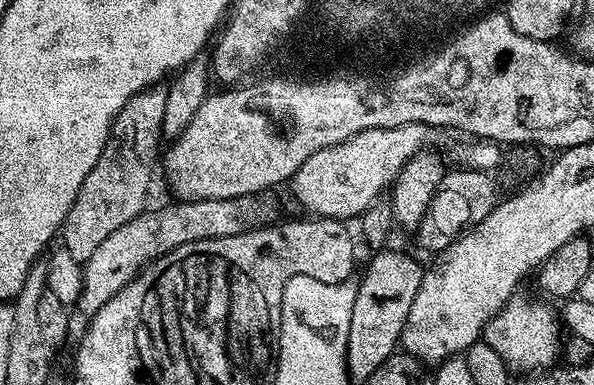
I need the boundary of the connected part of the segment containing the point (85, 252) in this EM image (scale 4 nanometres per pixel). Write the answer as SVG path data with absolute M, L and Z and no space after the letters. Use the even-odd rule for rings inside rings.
M152 87L143 93L139 93L137 97L131 97L130 100L126 103L126 107L122 107L122 111L117 115L116 121L112 124L112 133L108 136L108 142L106 143L106 147L102 151L102 155L98 159L98 163L94 166L94 168L90 171L90 175L86 175L86 179L82 183L82 187L78 191L78 195L74 199L74 203L72 204L72 210L68 212L68 219L66 222L66 228L62 233L62 245L63 248L66 248L70 251L70 255L75 259L75 261L79 261L81 263L87 262L89 257L94 255L94 251L100 246L102 242L105 241L110 235L114 235L114 231L118 231L118 227L122 227L126 223L130 223L132 219L137 217L139 213L145 212L146 206L144 205L148 201L148 192L152 189L152 168L155 165L158 165L158 157L156 161L156 152L160 149L160 141L162 142L162 138L164 137L163 133L163 116L167 111L167 92L156 90L159 88Z

